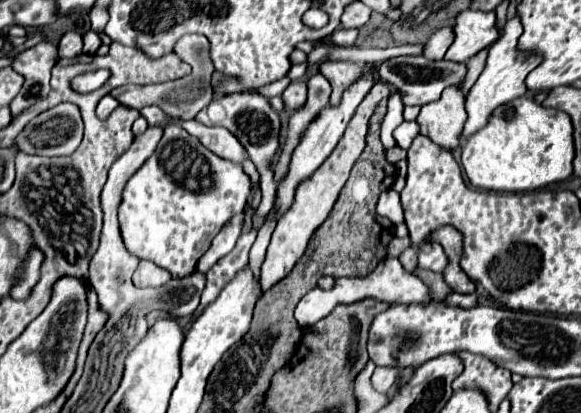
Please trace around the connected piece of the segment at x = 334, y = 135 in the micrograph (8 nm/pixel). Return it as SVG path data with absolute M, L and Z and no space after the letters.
M364 69L362 75L360 75L360 79L356 79L356 81L342 93L340 103L338 103L338 105L326 105L326 107L320 111L320 115L308 125L308 129L304 131L304 137L300 139L298 147L296 147L294 153L292 153L292 161L290 161L290 167L288 167L288 175L286 175L286 179L278 185L278 193L276 193L278 215L276 215L276 217L280 217L280 215L290 207L290 201L294 199L294 191L296 191L298 183L300 183L302 179L308 179L308 175L312 175L312 173L324 163L324 159L328 159L330 151L334 151L334 147L338 145L338 139L342 137L348 121L352 119L352 115L354 115L354 111L356 111L356 107L360 105L360 101L366 97L366 93L372 89L374 83L376 83L376 79L374 79L374 69L368 69L368 71Z

